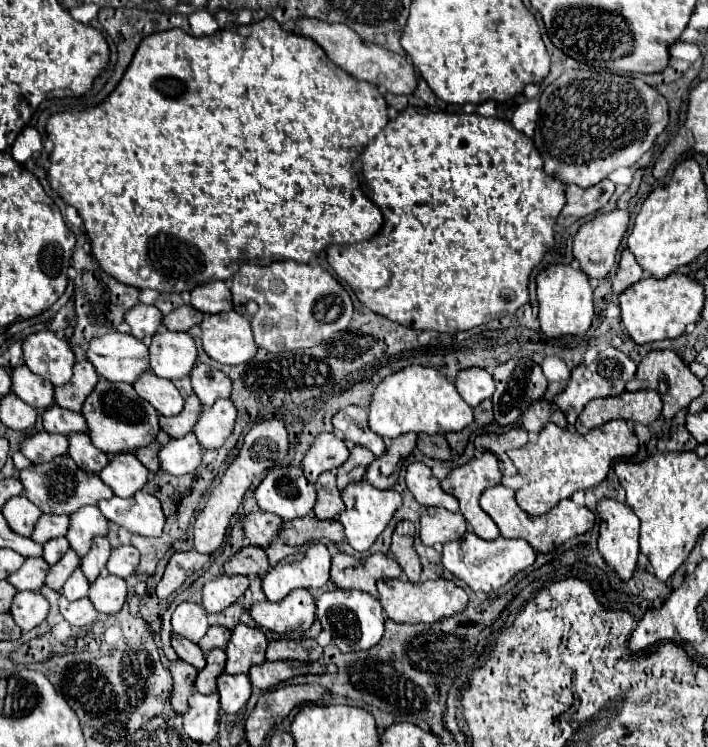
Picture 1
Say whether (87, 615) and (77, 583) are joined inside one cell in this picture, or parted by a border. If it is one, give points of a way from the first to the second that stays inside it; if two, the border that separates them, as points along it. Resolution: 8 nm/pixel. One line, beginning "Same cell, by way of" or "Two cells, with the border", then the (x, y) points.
Two cells, with the border (61, 595), (64, 595), (64, 598), (66, 598), (66, 600), (69, 600), (70, 602), (77, 602), (80, 601), (82, 598), (88, 597)

